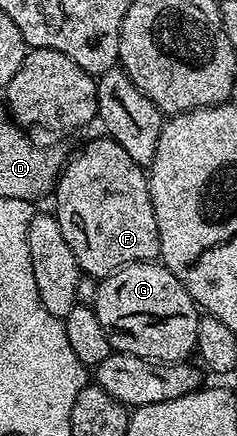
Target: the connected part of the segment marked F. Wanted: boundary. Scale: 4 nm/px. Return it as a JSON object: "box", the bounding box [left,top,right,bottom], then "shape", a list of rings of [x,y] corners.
{"box":[54,134,160,278],"shape":[[[100,134],[72,161],[63,165],[56,181],[54,215],[62,226],[62,238],[74,250],[83,275],[103,278],[114,275],[127,264],[160,260],[158,222],[150,202],[145,169],[118,142]]]}

